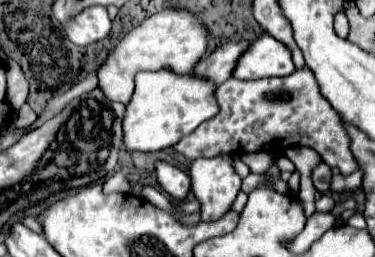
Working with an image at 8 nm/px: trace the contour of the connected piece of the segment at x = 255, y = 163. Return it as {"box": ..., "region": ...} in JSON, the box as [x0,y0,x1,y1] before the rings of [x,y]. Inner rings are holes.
{"box":[240,152,272,173],"region":[[[242,152],[240,160],[245,163],[252,173],[264,173],[270,166],[272,158],[268,152]]]}

